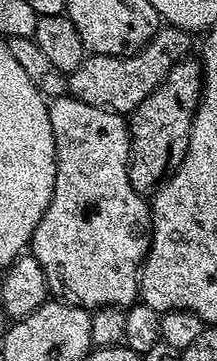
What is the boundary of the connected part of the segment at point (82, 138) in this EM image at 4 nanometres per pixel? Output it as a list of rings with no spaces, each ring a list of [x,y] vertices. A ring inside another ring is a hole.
[[[66,93],[49,100],[48,117],[52,121],[52,129],[54,130],[58,168],[56,169],[54,192],[50,198],[50,204],[46,207],[46,212],[42,214],[42,220],[36,225],[34,238],[28,244],[29,250],[40,265],[40,269],[44,269],[46,286],[53,294],[54,291],[58,294],[55,296],[87,309],[104,307],[129,308],[140,295],[140,272],[142,263],[146,260],[146,253],[150,249],[148,236],[152,231],[152,207],[143,195],[130,184],[130,129],[127,120],[117,111],[109,111],[103,107],[93,107]]]

